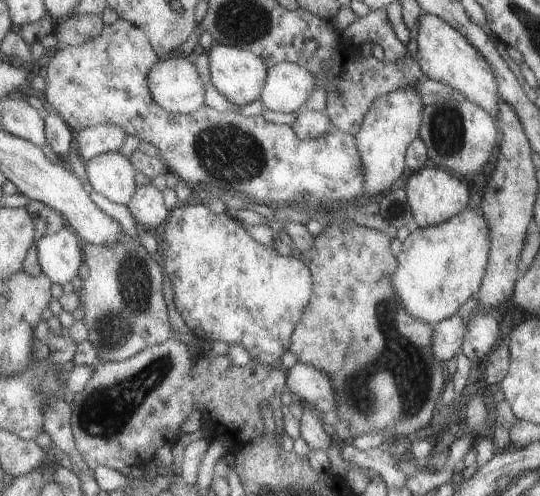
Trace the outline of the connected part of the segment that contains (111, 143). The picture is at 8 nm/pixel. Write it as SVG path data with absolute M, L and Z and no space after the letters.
M112 124L83 128L75 133L74 148L87 163L106 152L120 152L129 135L120 126Z

